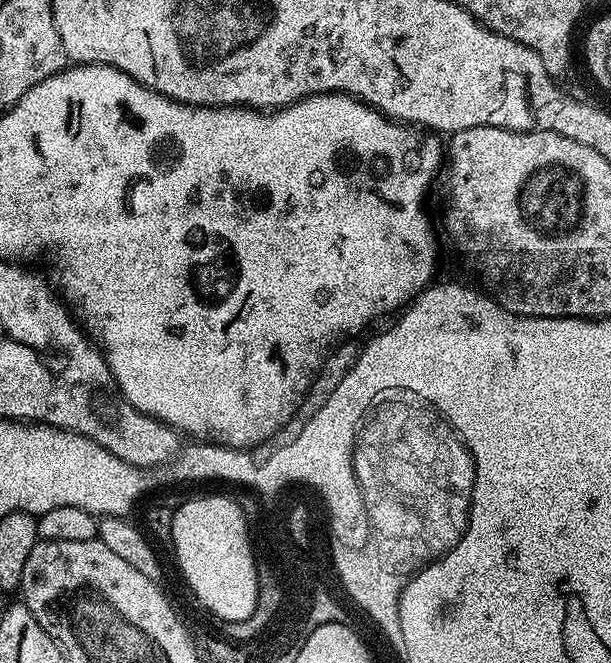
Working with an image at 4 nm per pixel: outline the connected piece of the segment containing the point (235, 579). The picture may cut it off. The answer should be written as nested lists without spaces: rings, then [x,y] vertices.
[[[200,496],[197,500],[188,500],[179,509],[172,513],[172,539],[171,547],[176,547],[176,564],[180,567],[180,572],[184,575],[184,580],[188,583],[188,588],[200,599],[200,604],[208,612],[214,613],[217,620],[229,620],[231,623],[240,623],[254,614],[256,599],[259,596],[259,582],[256,577],[256,558],[253,555],[252,541],[250,539],[250,525],[244,521],[244,512],[232,500],[227,500],[224,496]]]

